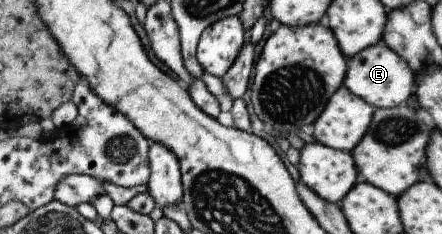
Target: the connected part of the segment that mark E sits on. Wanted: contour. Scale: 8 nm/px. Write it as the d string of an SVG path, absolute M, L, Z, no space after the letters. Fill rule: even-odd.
M381 39L377 44L370 45L349 59L344 84L355 95L367 100L375 108L394 108L413 93L414 74L407 62Z

